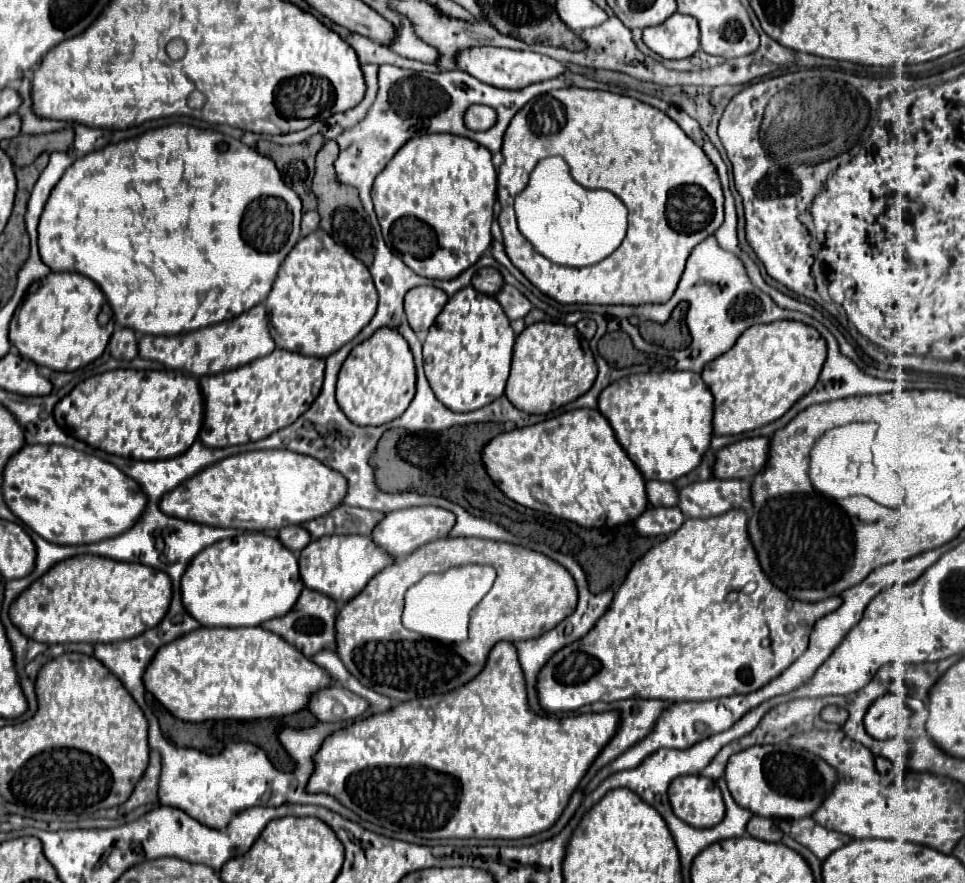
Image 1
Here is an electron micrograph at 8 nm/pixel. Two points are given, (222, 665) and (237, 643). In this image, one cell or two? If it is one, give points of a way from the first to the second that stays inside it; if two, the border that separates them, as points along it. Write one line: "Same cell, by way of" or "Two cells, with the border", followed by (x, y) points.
Same cell, by way of (224, 655)

